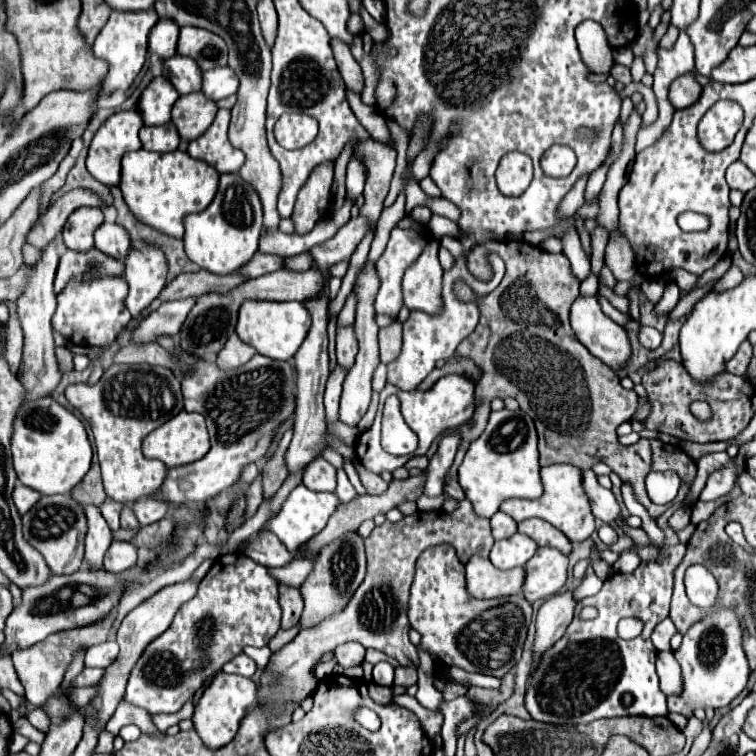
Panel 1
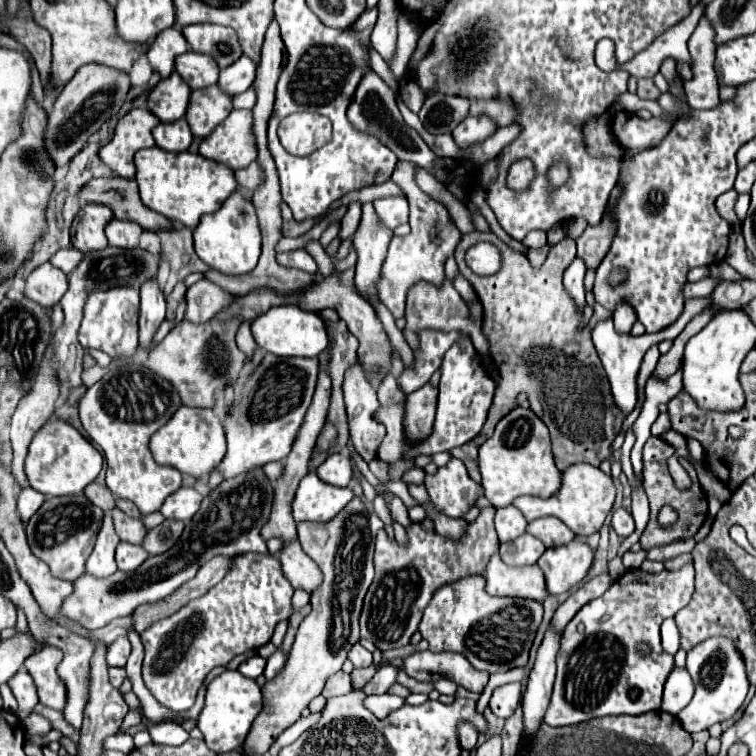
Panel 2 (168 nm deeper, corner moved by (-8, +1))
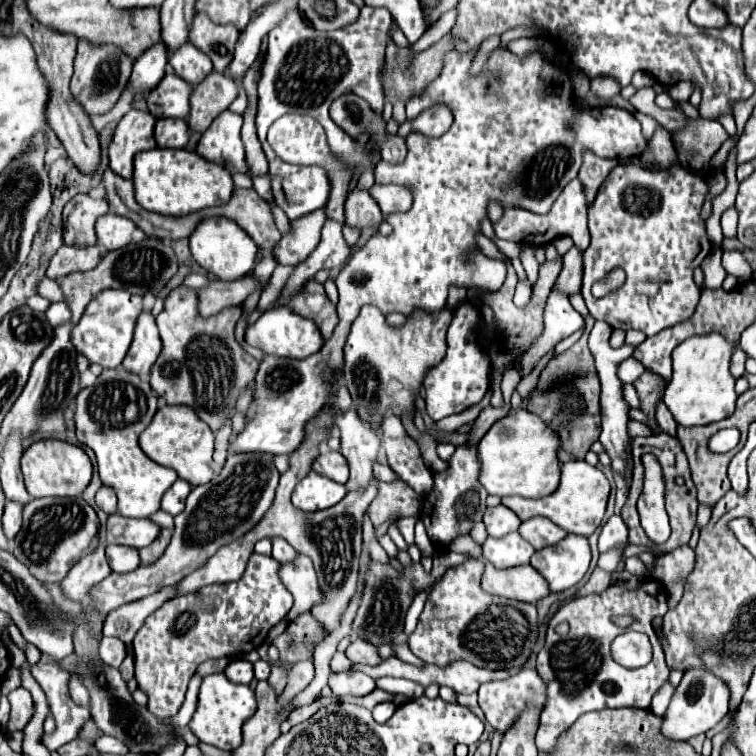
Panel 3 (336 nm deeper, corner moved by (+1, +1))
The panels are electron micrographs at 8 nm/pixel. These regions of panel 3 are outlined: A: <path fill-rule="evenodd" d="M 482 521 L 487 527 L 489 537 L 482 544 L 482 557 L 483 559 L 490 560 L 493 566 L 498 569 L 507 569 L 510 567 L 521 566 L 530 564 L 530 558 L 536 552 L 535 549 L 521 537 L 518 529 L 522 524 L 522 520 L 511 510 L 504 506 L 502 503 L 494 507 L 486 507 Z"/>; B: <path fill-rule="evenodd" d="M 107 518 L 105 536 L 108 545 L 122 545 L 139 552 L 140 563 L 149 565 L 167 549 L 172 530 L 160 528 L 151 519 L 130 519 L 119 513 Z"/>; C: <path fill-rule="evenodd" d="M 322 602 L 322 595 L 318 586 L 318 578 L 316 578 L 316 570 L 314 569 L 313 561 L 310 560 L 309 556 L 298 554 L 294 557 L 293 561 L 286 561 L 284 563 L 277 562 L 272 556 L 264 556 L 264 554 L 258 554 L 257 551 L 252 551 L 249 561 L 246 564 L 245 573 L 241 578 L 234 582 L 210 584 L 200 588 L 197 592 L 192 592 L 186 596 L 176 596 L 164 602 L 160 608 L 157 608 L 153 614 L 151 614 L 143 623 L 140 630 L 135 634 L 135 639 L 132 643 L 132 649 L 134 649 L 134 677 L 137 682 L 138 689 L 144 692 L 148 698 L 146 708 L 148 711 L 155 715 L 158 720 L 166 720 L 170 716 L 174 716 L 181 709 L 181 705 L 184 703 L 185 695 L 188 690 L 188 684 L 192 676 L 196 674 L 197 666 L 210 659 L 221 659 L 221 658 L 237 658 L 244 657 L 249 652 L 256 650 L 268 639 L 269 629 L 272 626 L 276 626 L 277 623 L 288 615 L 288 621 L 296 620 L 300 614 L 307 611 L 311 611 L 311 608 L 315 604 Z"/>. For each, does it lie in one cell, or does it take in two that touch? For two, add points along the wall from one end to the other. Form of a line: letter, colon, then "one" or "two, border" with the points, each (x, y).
A: two, border (517, 531), (511, 531), (500, 537), (489, 537)
B: two, border (161, 529), (146, 546), (141, 547), (138, 551)
C: two, border (280, 563), (277, 571), (279, 579), (292, 597), (288, 614)

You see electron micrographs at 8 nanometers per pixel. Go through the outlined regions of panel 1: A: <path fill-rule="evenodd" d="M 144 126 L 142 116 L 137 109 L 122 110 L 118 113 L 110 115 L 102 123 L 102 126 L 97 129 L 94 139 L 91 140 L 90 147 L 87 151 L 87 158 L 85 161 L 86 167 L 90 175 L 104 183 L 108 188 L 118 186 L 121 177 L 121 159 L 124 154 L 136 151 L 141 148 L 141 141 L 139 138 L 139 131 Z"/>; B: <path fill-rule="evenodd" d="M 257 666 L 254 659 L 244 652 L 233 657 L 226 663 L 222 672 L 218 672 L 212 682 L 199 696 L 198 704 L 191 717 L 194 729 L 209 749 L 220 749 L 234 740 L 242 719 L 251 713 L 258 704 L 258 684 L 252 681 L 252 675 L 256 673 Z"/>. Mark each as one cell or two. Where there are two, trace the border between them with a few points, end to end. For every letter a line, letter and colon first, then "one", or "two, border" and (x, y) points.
A: one
B: two, border (222, 672), (240, 674), (250, 678)

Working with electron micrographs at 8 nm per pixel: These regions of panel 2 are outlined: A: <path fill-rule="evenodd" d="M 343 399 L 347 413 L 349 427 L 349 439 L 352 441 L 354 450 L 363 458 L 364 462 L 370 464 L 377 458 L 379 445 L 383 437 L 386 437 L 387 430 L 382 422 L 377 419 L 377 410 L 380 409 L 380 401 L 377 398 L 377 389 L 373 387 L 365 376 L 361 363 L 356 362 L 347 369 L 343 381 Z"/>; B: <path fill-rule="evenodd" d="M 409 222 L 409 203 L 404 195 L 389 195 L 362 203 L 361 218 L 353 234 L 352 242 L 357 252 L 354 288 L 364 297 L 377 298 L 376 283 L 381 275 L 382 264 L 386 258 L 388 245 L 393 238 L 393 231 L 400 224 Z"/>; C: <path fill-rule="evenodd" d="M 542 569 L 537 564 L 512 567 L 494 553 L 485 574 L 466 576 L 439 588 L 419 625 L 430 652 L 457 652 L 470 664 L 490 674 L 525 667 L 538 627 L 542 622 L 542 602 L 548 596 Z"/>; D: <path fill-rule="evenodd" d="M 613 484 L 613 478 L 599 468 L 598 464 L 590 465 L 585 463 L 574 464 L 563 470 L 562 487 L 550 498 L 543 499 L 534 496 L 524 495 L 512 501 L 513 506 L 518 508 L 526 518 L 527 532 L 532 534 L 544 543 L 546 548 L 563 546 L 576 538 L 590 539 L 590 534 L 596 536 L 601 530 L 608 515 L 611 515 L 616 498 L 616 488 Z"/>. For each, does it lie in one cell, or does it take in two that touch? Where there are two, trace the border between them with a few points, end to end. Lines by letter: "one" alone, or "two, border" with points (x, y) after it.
A: one
B: two, border (373, 202), (373, 208), (377, 217), (392, 231)
C: two, border (483, 575), (485, 579), (484, 588), (494, 596), (530, 598), (540, 603)
D: two, border (528, 523), (537, 517), (554, 516), (576, 537)

